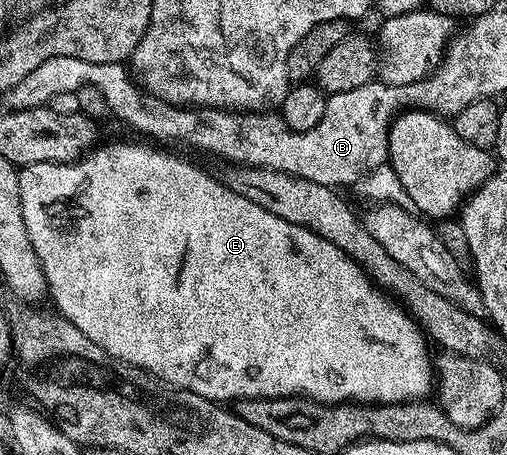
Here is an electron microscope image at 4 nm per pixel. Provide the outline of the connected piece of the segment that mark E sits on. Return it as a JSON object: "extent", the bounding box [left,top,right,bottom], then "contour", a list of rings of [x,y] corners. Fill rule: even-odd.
{"extent":[19,143,435,404],"contour":[[[148,143],[103,144],[67,164],[39,162],[24,165],[20,169],[19,178],[23,222],[49,287],[48,299],[53,299],[52,307],[79,330],[83,330],[83,334],[87,334],[95,346],[103,346],[103,350],[107,350],[107,354],[116,360],[132,364],[166,385],[184,388],[186,392],[194,392],[207,400],[218,402],[229,402],[225,400],[232,401],[234,398],[299,396],[317,400],[321,404],[397,403],[403,400],[423,400],[434,391],[435,364],[431,356],[429,360],[430,345],[420,324],[396,300],[382,292],[365,275],[361,265],[339,250],[339,246],[327,242],[327,238],[303,226],[279,218],[279,214],[271,214],[271,210],[251,202],[251,198],[243,198],[243,194],[231,190],[218,177],[217,181],[215,177],[208,176],[189,160],[180,160],[169,152],[160,152],[157,149],[160,147]],[[172,188],[177,188],[177,220],[173,216],[165,216],[169,208],[161,204],[161,200],[172,198]],[[113,212],[121,216],[121,220],[113,220]]]}

